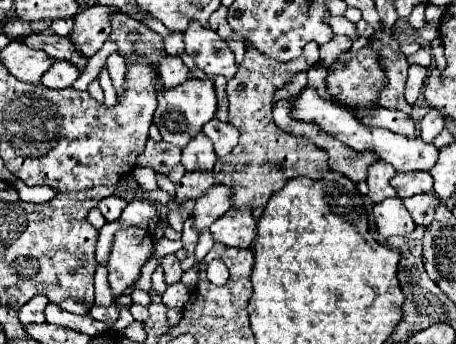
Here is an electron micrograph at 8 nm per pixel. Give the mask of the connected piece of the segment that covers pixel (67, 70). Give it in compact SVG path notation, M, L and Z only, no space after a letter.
M54 60L52 68L44 74L42 84L48 86L48 88L60 90L60 88L72 86L72 82L74 82L78 76L80 76L80 70L78 70L76 66L68 64L66 60Z

